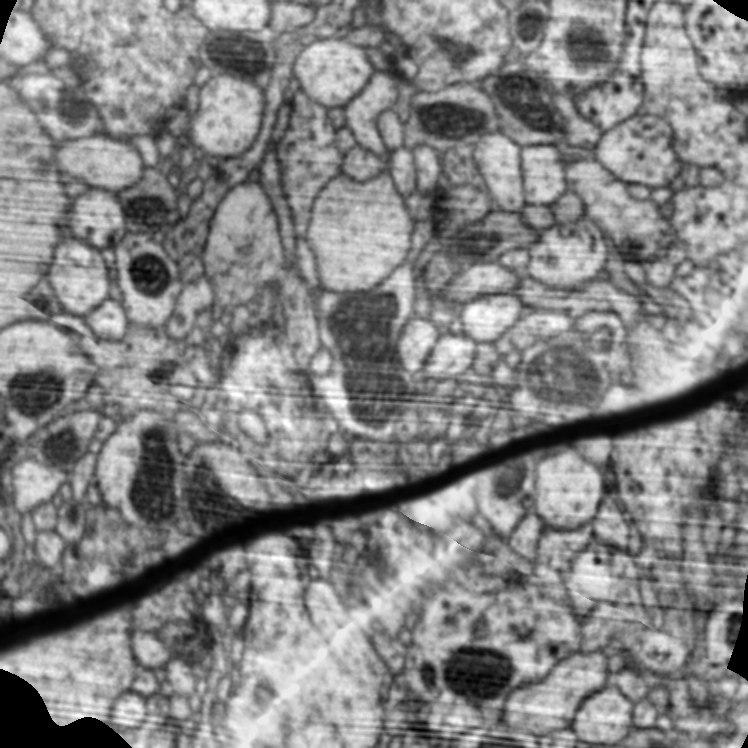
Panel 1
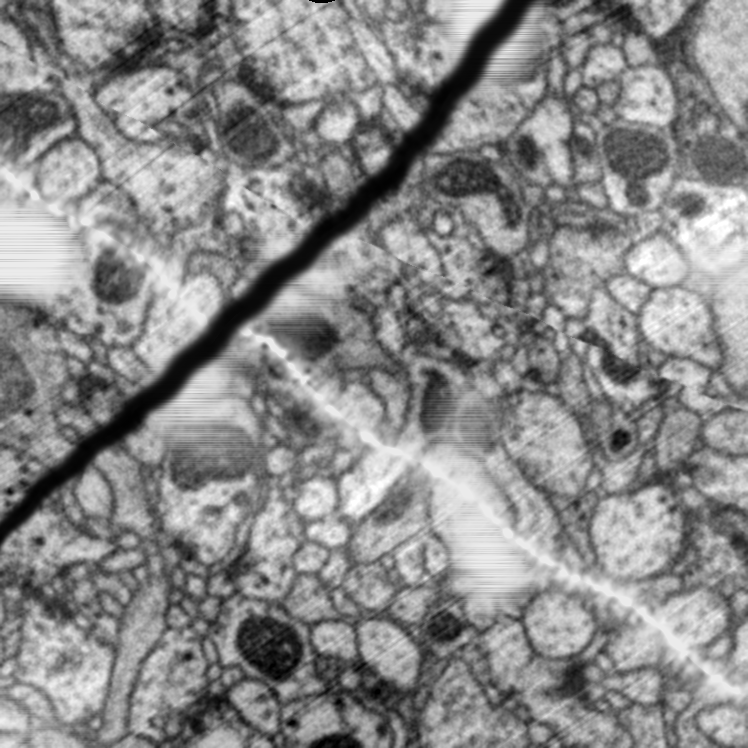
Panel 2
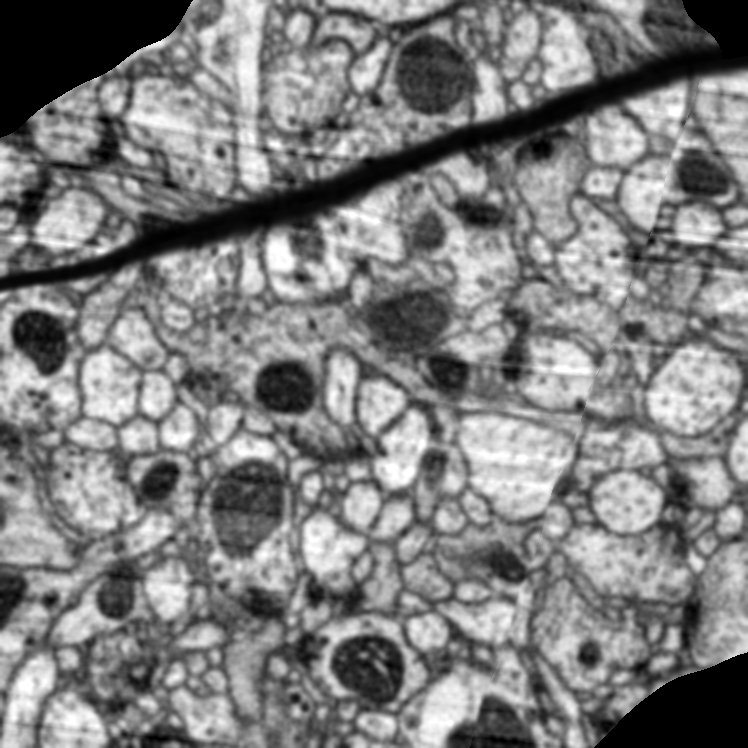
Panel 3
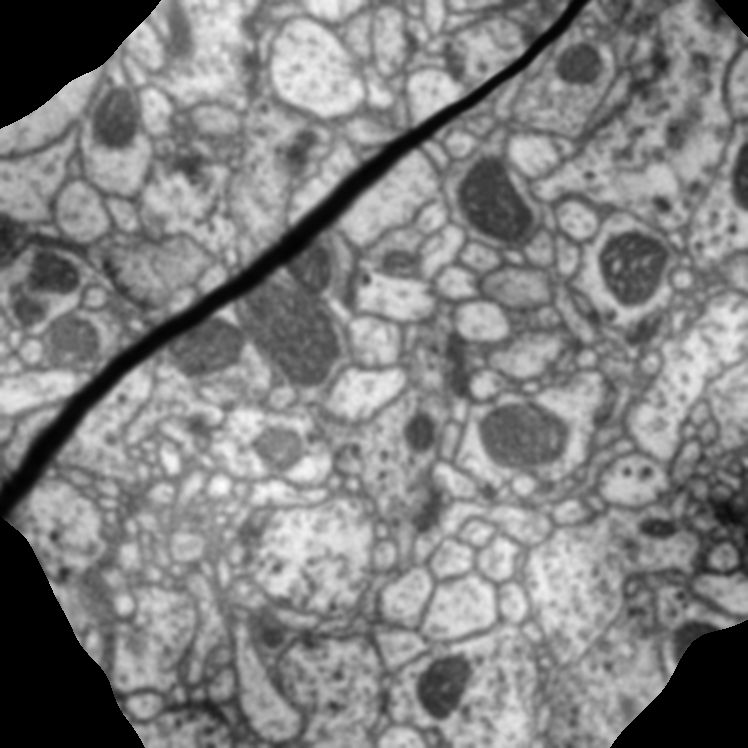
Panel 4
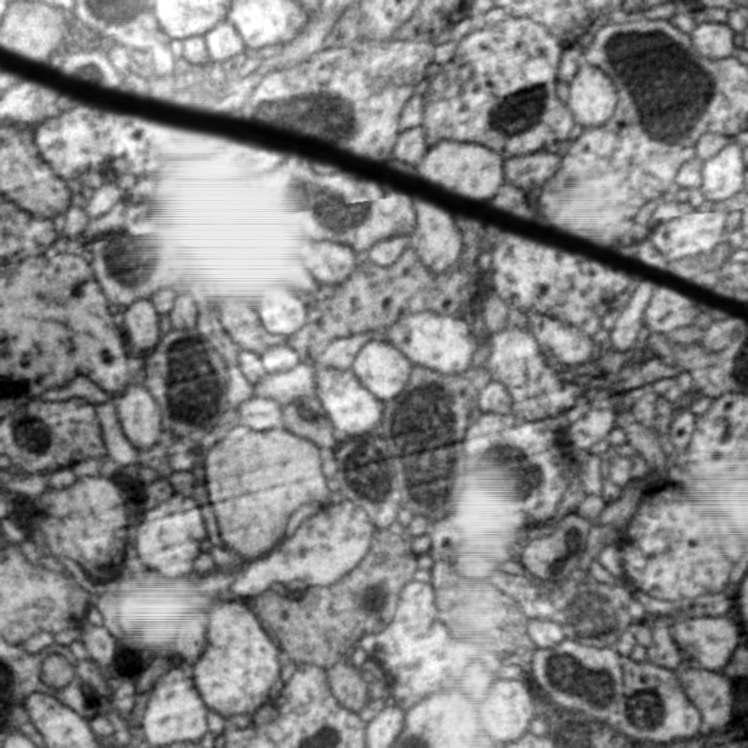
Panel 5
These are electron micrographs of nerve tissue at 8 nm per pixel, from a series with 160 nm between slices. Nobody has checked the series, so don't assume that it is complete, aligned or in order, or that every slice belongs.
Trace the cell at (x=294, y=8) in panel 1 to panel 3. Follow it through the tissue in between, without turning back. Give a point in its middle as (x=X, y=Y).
(x=705, y=483)

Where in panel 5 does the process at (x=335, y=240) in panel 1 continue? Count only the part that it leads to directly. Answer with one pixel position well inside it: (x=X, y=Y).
(x=255, y=479)

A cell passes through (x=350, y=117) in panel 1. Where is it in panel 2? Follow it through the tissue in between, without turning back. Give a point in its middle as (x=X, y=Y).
(x=550, y=689)

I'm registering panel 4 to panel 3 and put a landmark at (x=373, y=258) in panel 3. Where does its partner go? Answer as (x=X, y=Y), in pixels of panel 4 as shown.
(x=265, y=382)

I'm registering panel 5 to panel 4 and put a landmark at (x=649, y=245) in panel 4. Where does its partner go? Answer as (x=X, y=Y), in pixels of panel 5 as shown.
(x=104, y=251)

